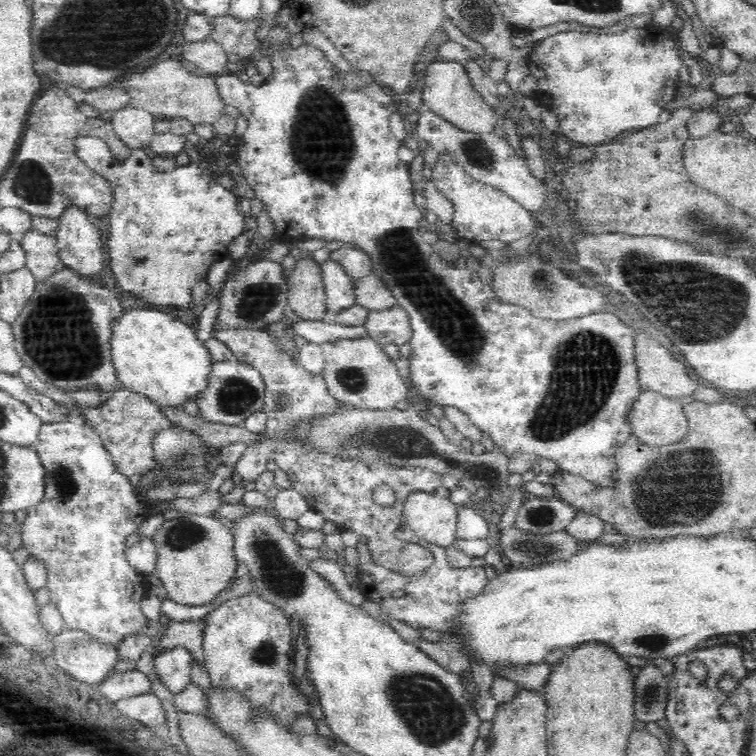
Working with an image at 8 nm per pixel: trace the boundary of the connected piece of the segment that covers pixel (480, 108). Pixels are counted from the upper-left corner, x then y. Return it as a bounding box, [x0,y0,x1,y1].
[423,61,500,132]

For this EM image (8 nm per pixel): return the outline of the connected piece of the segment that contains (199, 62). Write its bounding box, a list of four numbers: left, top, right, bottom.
[182,37,226,76]

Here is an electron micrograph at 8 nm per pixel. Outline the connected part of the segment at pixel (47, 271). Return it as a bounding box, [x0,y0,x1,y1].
[19,229,60,283]

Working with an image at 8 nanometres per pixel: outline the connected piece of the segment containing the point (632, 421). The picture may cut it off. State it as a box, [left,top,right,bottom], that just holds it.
[628,390,689,447]

